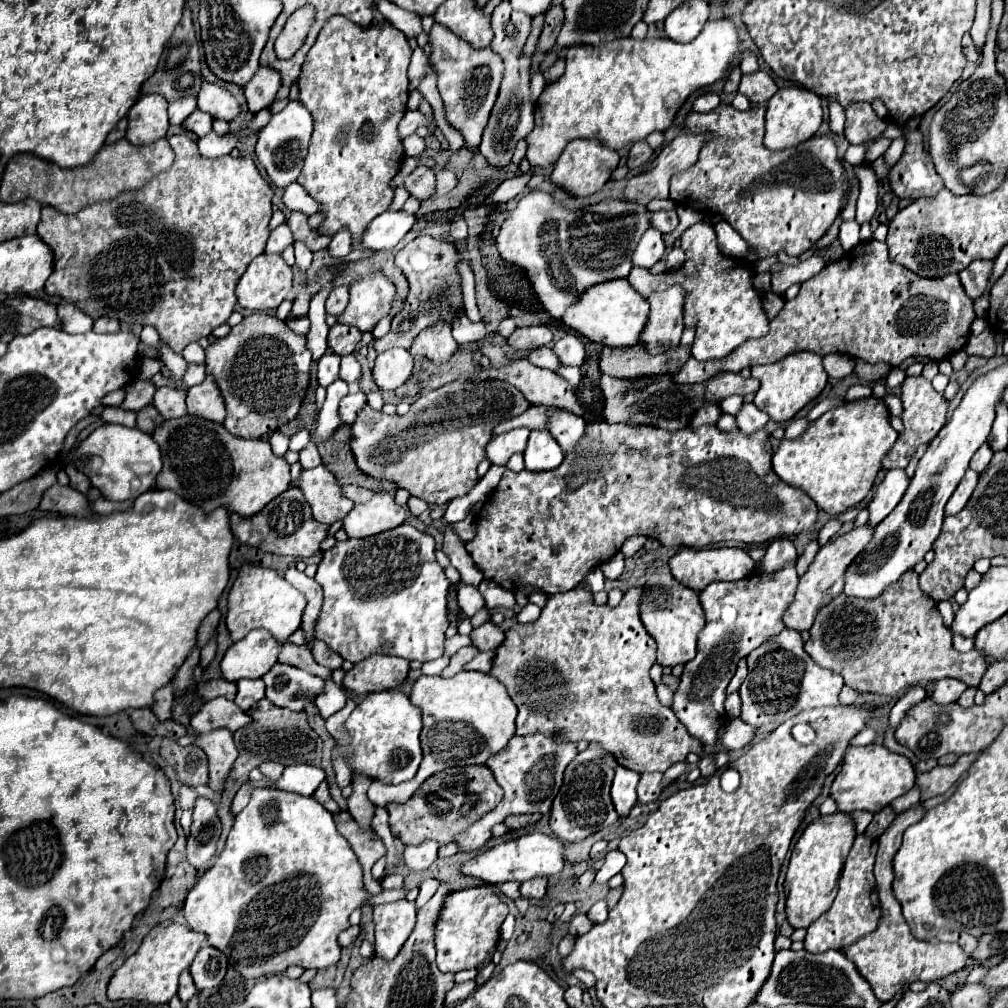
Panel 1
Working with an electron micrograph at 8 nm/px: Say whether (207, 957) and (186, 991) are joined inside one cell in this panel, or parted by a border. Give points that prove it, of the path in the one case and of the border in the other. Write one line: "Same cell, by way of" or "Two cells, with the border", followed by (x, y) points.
Two cells, with the border (189, 969), (194, 984), (196, 985), (196, 988), (199, 991)

